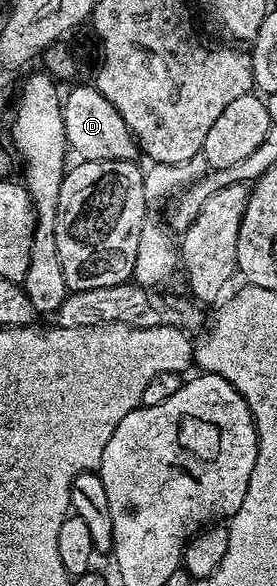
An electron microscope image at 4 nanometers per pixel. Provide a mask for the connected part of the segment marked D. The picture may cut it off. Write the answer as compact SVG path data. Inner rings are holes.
M96 84L77 85L68 94L63 97L61 106L63 111L63 127L65 128L65 139L70 150L73 149L76 155L83 161L133 161L139 153L139 146L133 137L133 132L127 127L127 123L123 123L123 117L119 115L119 111L115 111L115 107L111 107L111 103L107 103L107 99L96 87Z

